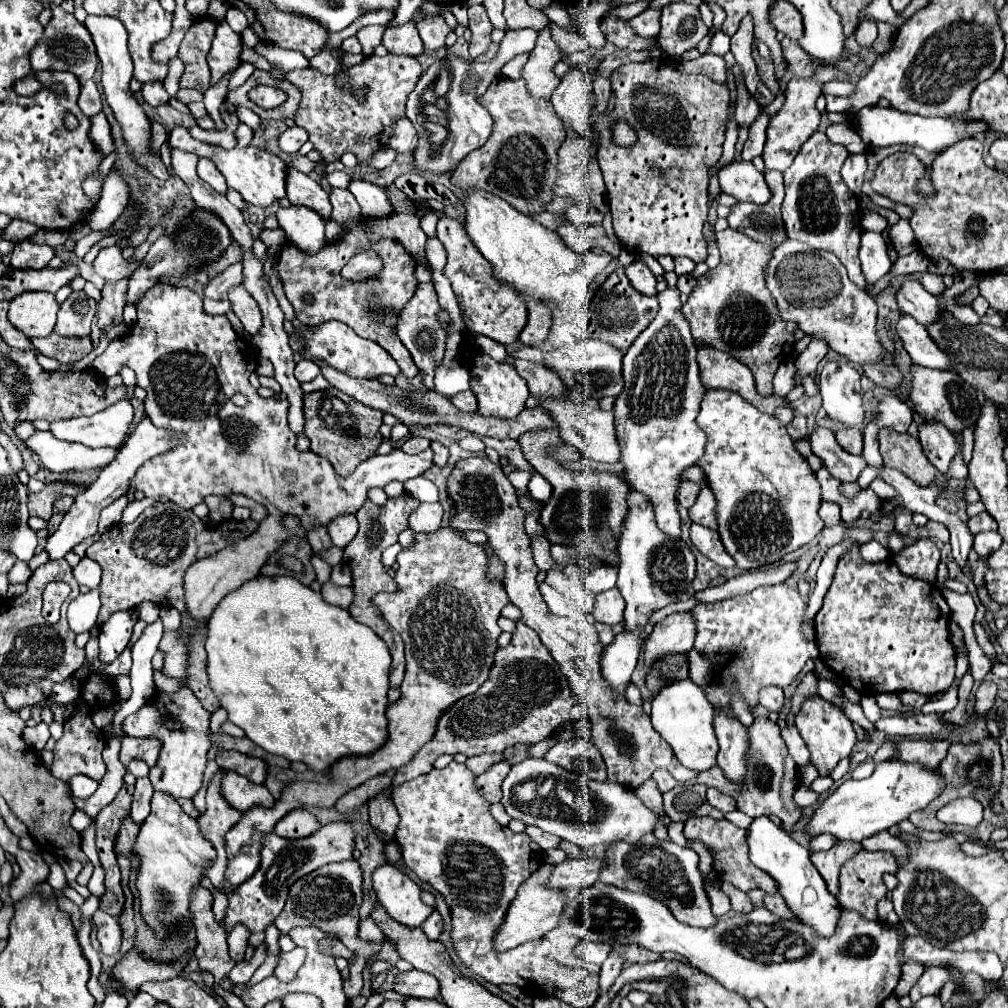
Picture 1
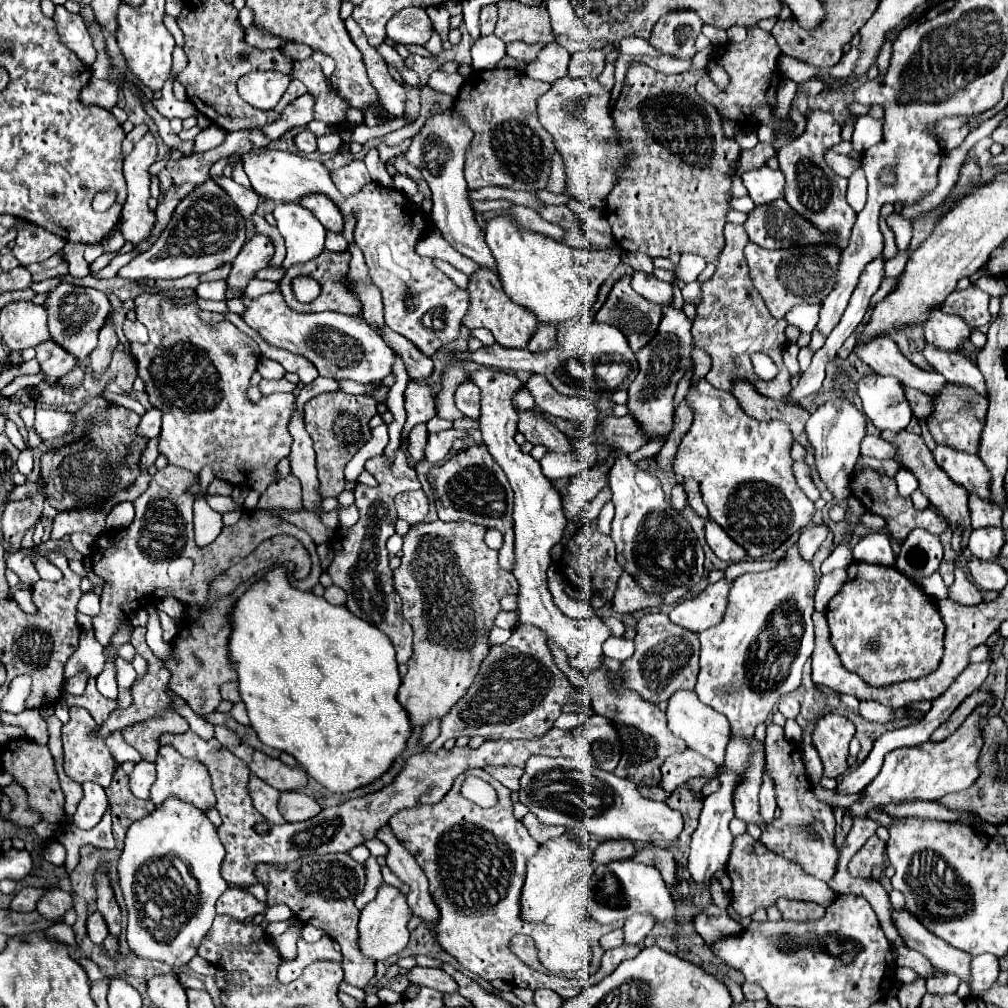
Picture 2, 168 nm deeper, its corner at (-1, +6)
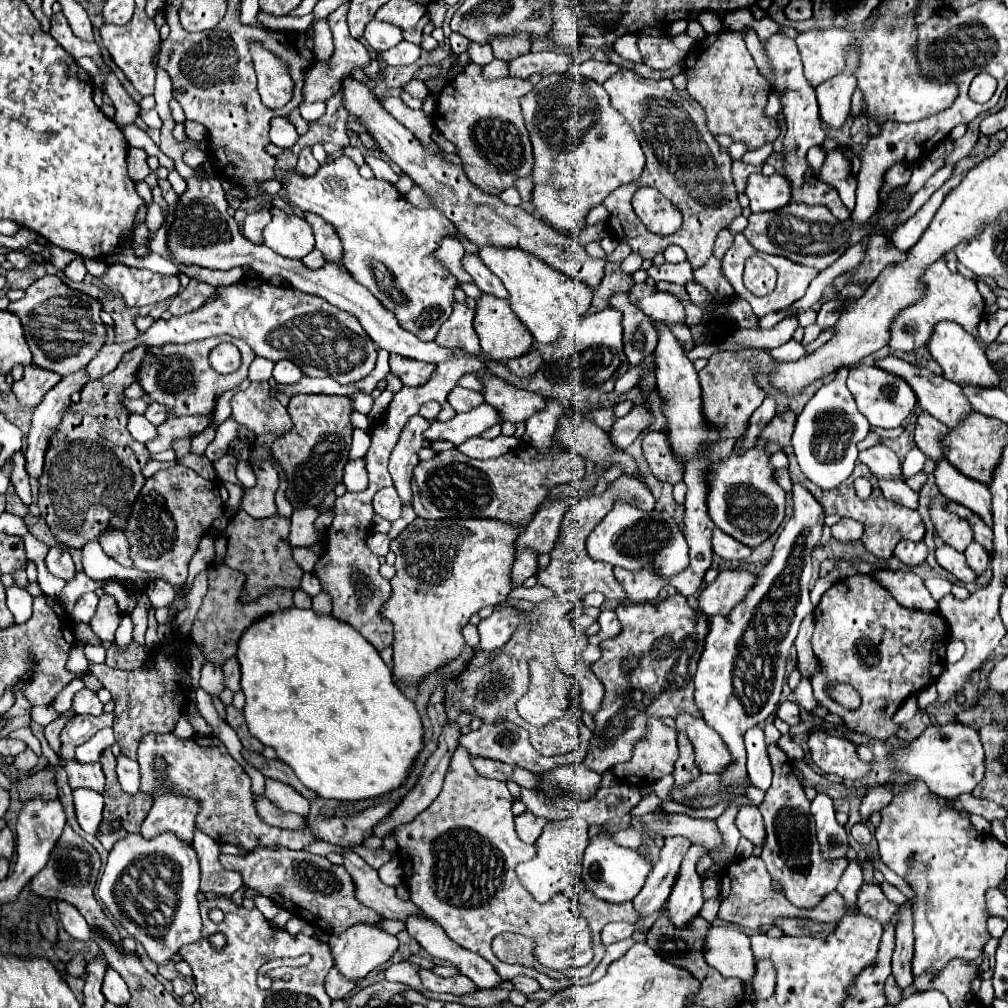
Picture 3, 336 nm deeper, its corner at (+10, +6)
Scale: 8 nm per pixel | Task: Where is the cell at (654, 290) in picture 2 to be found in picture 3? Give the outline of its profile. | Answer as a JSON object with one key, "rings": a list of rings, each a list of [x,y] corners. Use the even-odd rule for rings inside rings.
{"rings":[[[635,285],[631,289],[629,301],[655,321],[665,321],[671,325],[685,323],[685,309],[681,301],[673,293],[659,291],[655,285]]]}

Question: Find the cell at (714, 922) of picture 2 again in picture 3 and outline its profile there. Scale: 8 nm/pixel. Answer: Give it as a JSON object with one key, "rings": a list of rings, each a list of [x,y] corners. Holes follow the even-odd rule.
{"rings":[[[709,927],[705,957],[723,977],[735,977],[753,985],[755,957],[749,937],[735,927]]]}

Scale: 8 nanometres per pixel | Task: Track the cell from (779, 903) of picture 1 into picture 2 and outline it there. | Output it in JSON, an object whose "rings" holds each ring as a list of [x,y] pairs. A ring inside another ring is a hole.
{"rings":[[[778,899],[776,907],[780,909],[784,919],[794,921],[808,921],[808,919],[820,919],[824,915],[824,907],[818,903],[804,903],[804,901],[790,901],[790,899]]]}

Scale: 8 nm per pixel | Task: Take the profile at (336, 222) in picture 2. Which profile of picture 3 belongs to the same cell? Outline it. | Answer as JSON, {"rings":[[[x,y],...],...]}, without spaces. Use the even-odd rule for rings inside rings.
{"rings":[[[305,213],[305,221],[311,225],[313,235],[315,235],[315,247],[323,253],[327,263],[335,263],[341,269],[343,267],[343,245],[335,233],[335,229],[331,229],[331,225],[327,225],[327,221],[323,221],[321,217],[315,217],[311,213]]]}

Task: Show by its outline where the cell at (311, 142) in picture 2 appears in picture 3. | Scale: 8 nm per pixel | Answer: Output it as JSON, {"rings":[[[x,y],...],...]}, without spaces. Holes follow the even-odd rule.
{"rings":[[[309,147],[301,149],[295,171],[297,171],[299,175],[303,175],[303,177],[311,177],[311,175],[315,175],[315,173],[317,173],[317,169],[319,169],[319,163],[317,163],[317,161],[315,161],[315,157],[311,155],[311,149],[309,149]]]}

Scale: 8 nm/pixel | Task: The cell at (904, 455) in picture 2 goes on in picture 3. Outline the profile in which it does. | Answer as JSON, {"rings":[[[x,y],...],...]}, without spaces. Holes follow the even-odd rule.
{"rings":[[[937,499],[931,505],[931,521],[935,525],[935,531],[947,545],[957,551],[965,551],[967,545],[973,541],[973,529],[967,521],[953,517],[953,513],[947,513],[945,505],[945,499]]]}

